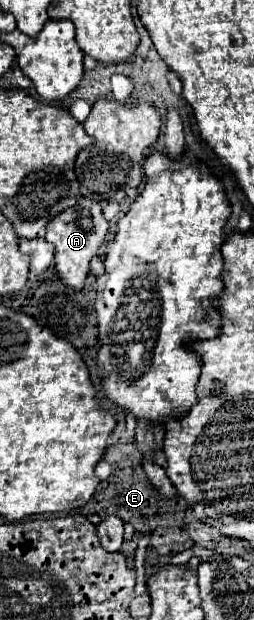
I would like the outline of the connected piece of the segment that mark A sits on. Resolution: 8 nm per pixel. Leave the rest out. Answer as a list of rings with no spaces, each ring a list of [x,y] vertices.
[[[78,198],[72,208],[64,210],[54,220],[50,220],[44,238],[56,246],[56,270],[62,282],[66,282],[66,286],[74,286],[76,290],[84,288],[84,280],[90,270],[90,260],[98,254],[106,236],[108,236],[108,222],[102,214],[100,204],[90,198]]]

